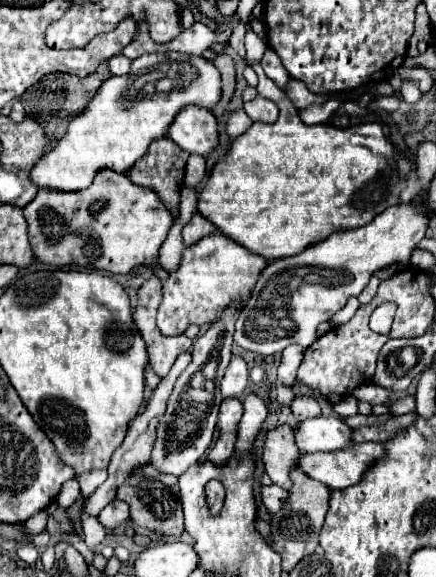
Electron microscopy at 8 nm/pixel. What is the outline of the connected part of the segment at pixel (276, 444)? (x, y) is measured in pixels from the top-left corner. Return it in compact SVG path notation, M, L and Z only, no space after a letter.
M280 425L268 431L266 445L264 445L264 465L266 473L274 481L274 485L282 489L292 489L290 471L294 469L300 457L300 449L294 441L294 429L290 425Z

